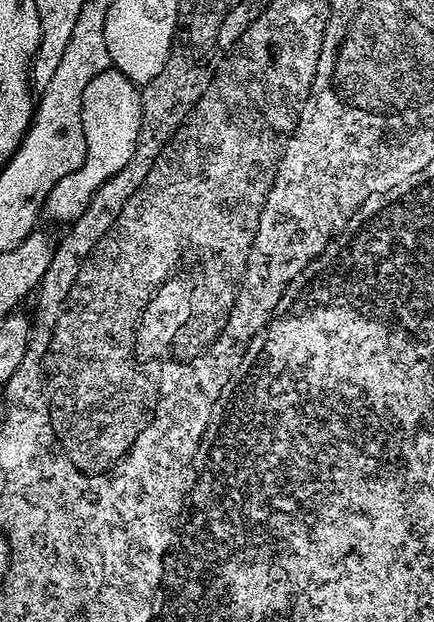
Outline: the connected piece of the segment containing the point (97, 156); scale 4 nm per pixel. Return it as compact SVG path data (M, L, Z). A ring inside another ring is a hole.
M109 68L98 73L82 96L83 135L86 137L86 156L82 164L71 174L62 177L47 194L43 215L54 222L71 224L80 218L82 212L96 195L98 188L112 179L130 162L140 141L141 120L144 106L141 104L139 87L124 73Z

